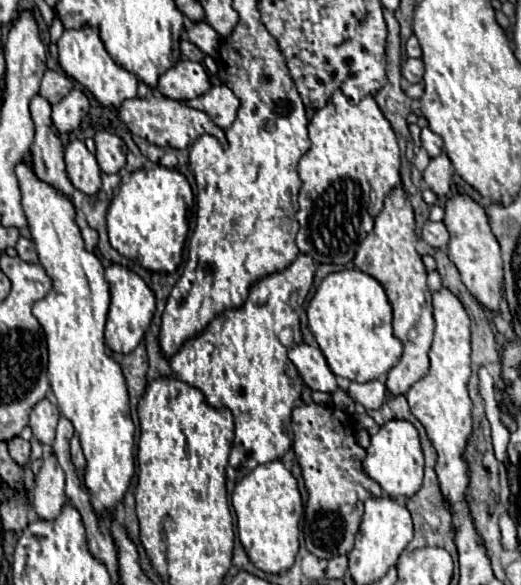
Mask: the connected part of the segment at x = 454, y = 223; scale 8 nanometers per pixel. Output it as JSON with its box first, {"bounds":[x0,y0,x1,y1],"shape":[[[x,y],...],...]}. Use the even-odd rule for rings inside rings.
{"bounds":[443,196,505,312],"shape":[[[455,196],[447,200],[443,222],[451,234],[447,252],[449,252],[451,262],[457,266],[463,284],[483,308],[497,312],[499,304],[503,302],[503,286],[505,286],[503,284],[503,260],[501,260],[499,242],[491,234],[491,226],[487,222],[485,210],[469,196]]]}

